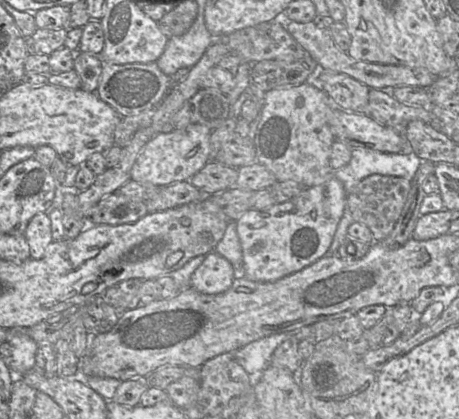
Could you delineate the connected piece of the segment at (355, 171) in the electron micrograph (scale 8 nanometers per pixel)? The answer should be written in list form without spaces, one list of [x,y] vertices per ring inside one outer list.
[[[407,145],[402,153],[385,153],[373,149],[352,148],[350,162],[332,175],[342,182],[346,196],[364,178],[380,174],[411,180],[422,160]]]

